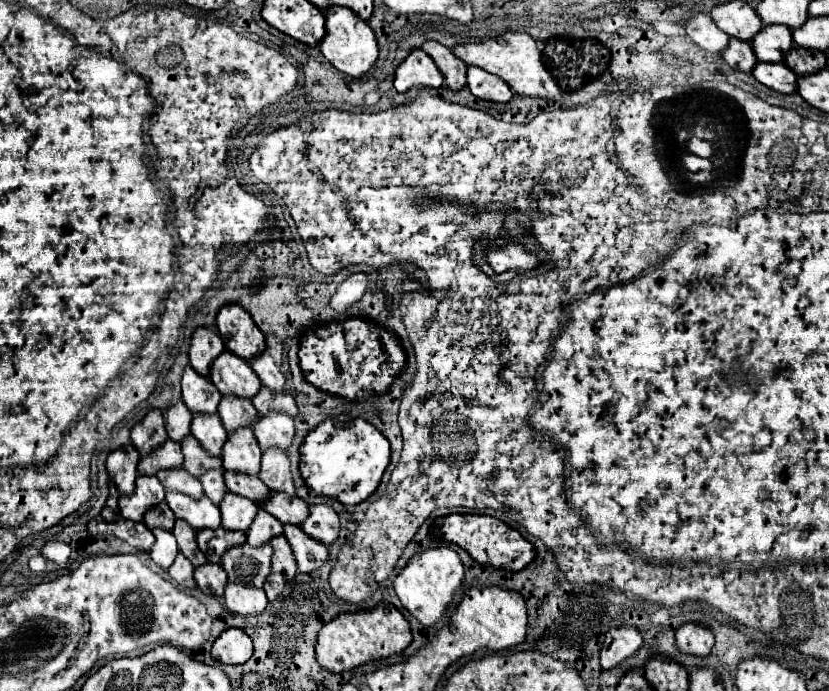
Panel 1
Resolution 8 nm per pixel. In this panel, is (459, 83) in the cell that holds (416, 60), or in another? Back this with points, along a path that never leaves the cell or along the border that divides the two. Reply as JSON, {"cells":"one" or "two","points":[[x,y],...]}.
{"cells":"two","points":[[421,48],[425,53],[427,53],[429,57],[431,57],[431,59],[434,61],[434,64],[439,68],[439,71],[443,74],[444,83]]}

